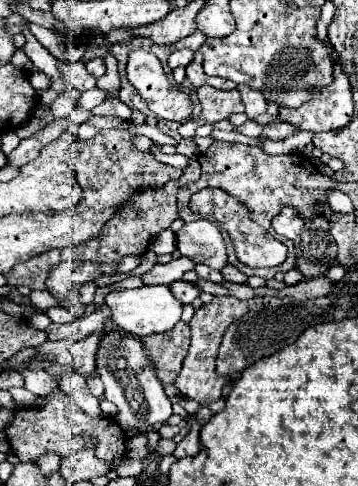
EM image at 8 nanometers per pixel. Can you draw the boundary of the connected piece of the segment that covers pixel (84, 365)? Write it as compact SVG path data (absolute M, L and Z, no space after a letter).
M98 331L96 335L88 337L86 341L82 339L80 343L72 343L70 353L74 355L74 367L80 373L94 373L96 369L96 351L98 351L98 343L100 343L100 335L102 331Z

